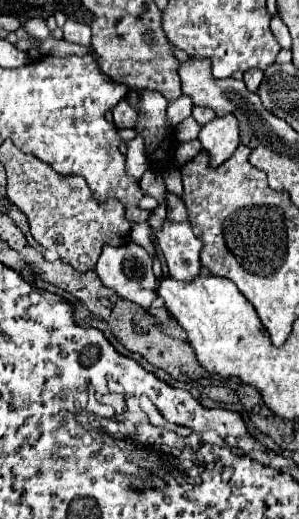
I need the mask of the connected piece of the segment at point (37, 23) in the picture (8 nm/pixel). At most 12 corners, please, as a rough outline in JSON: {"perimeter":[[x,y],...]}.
{"perimeter":[[27,19],[21,25],[31,37],[45,39],[49,29],[45,19]]}

